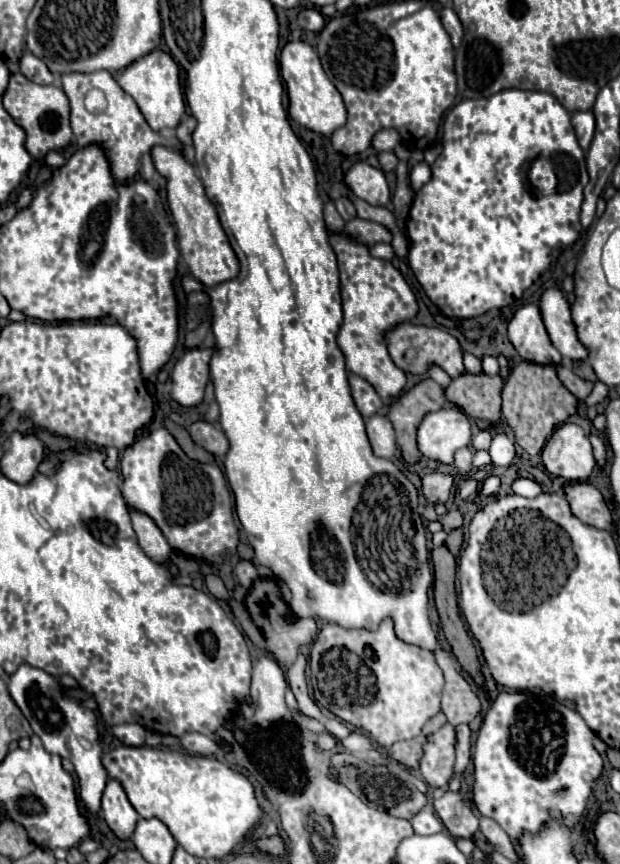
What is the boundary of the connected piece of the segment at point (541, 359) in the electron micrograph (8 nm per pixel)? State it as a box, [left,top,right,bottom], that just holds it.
[509,304,561,366]

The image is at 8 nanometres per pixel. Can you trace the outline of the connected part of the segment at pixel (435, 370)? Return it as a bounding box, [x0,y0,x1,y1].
[427,364,451,388]

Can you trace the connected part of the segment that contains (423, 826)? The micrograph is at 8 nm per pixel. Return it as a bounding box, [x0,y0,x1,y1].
[411,808,443,836]

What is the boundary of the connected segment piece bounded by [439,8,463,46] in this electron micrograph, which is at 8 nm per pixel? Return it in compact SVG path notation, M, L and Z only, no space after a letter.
M441 8L439 16L441 16L441 22L443 22L445 30L449 32L453 44L459 46L461 44L461 36L463 36L463 28L461 28L461 22L459 22L457 14L453 12L453 8Z

